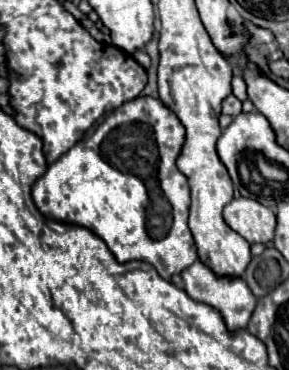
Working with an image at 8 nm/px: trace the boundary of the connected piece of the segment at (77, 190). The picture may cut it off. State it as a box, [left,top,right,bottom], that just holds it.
[33,96,197,280]

